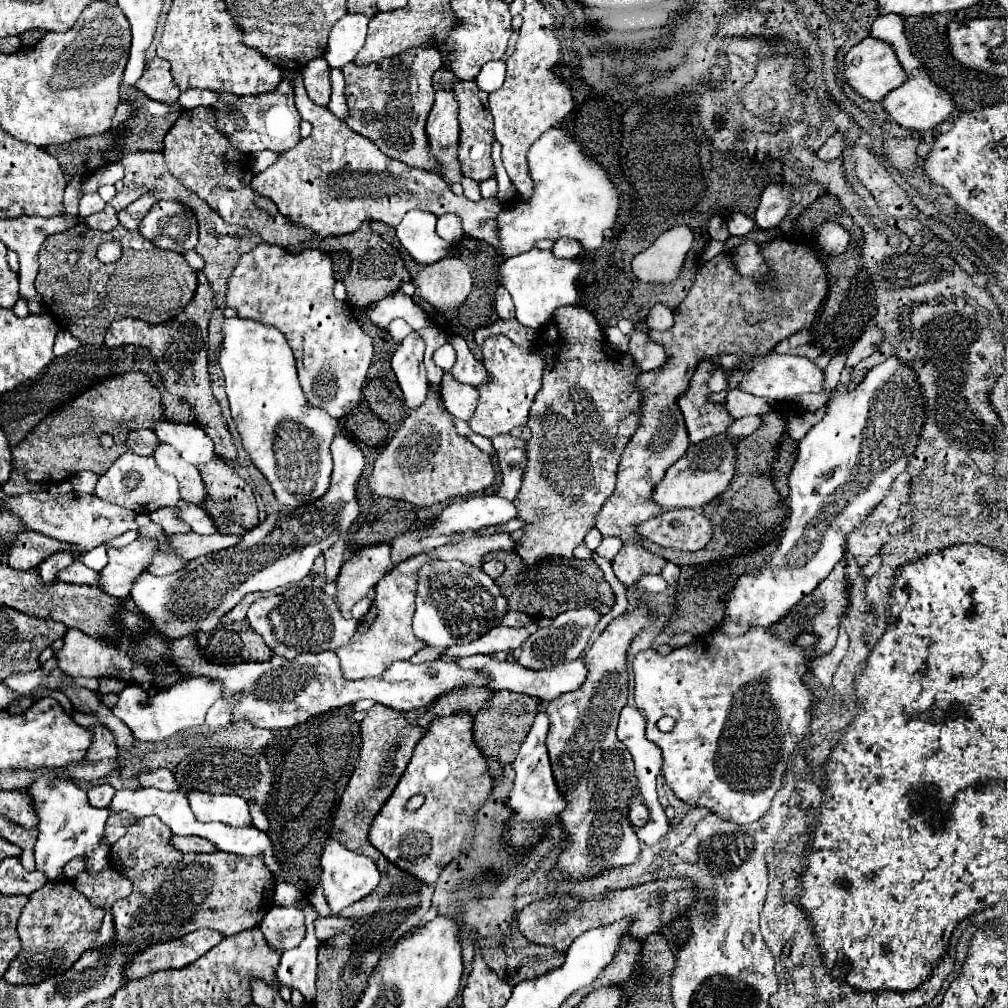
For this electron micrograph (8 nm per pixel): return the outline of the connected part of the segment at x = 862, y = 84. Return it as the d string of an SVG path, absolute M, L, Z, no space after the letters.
M872 36L864 38L846 54L844 66L846 66L846 80L854 86L854 90L860 96L864 96L870 102L880 102L888 92L892 92L894 88L900 88L908 80L904 68L898 62L894 48L884 40L878 40Z

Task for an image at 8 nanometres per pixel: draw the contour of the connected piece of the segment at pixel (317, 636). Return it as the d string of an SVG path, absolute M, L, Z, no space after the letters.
M290 588L282 594L258 598L248 610L250 626L264 638L268 648L276 656L294 658L302 652L336 650L346 646L358 630L358 622L352 618L342 620L342 612L336 602L318 588Z

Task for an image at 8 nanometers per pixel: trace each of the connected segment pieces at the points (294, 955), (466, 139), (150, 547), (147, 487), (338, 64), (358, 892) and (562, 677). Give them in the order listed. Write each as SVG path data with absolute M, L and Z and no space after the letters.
M312 903L303 907L305 915L306 938L298 948L292 948L282 954L278 966L278 980L282 986L286 978L290 978L290 986L300 990L306 1002L314 1002L316 998L316 952L320 948L320 940L314 934L314 920L318 917Z
M458 80L454 84L454 92L456 92L458 102L460 102L458 160L462 164L462 172L464 172L464 176L468 176L476 182L496 178L494 162L490 158L490 148L492 148L492 142L494 142L494 130L492 130L492 116L490 116L490 108L488 108L488 94L482 92L476 86L476 82L464 82L464 80Z
M134 540L124 548L108 548L108 566L100 572L100 586L114 598L124 600L130 594L130 586L136 580L140 570L146 570L158 554L156 542L152 540Z
M126 452L122 458L118 458L106 474L98 478L94 494L110 504L124 506L128 510L134 510L138 514L150 514L164 506L174 506L180 500L178 494L178 480L174 476L162 472L152 456L140 456L134 452Z
M344 14L334 24L324 54L330 68L340 70L342 66L354 60L358 50L364 46L368 22L370 22L368 14Z
M328 838L324 842L324 852L322 852L322 874L320 874L320 886L324 890L326 902L330 906L330 910L334 914L338 914L340 910L344 910L346 906L362 900L364 896L368 896L368 892L372 892L372 888L376 888L376 884L380 882L380 872L378 868L374 868L374 862L366 856L354 854L348 848L344 848L338 840Z
M468 656L468 658L444 658L444 660L456 660L468 668L488 668L492 682L490 682L490 690L493 692L498 690L510 690L510 692L528 694L528 696L538 696L540 700L554 700L556 696L570 692L570 690L578 690L584 680L586 680L586 668L582 658L576 658L572 662L560 662L558 666L552 668L544 668L544 670L530 670L520 666L518 662L496 662L490 660L488 656Z

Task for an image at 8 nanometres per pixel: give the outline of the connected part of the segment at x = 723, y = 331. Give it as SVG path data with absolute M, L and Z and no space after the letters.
M772 240L762 252L776 274L778 288L764 292L758 290L750 278L742 278L734 272L726 256L716 256L716 260L706 262L698 270L688 296L674 310L672 328L648 332L656 344L664 346L666 364L638 378L638 388L644 394L642 422L622 452L616 490L596 516L596 528L602 536L618 536L624 542L612 560L614 574L624 586L636 584L646 574L660 574L668 564L666 558L654 556L638 542L642 540L638 526L664 512L652 500L652 492L664 478L666 470L678 462L690 446L676 396L688 388L696 364L708 356L748 356L772 352L778 342L812 324L814 314L824 298L824 290L828 290L826 266L812 248L790 240Z

